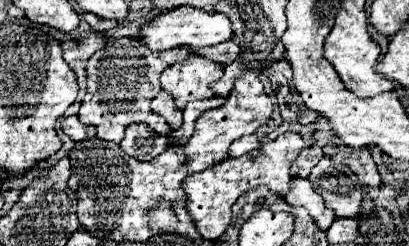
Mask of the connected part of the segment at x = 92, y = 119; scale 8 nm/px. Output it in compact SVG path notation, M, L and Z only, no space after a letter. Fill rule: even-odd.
M138 37L112 39L106 47L96 51L86 63L88 91L80 105L80 121L96 127L96 137L112 143L124 139L124 131L132 123L146 123L156 133L168 135L170 125L166 119L150 109L150 101L160 93L160 73L164 67L184 61L188 57L186 47L176 47L172 51L148 51Z

